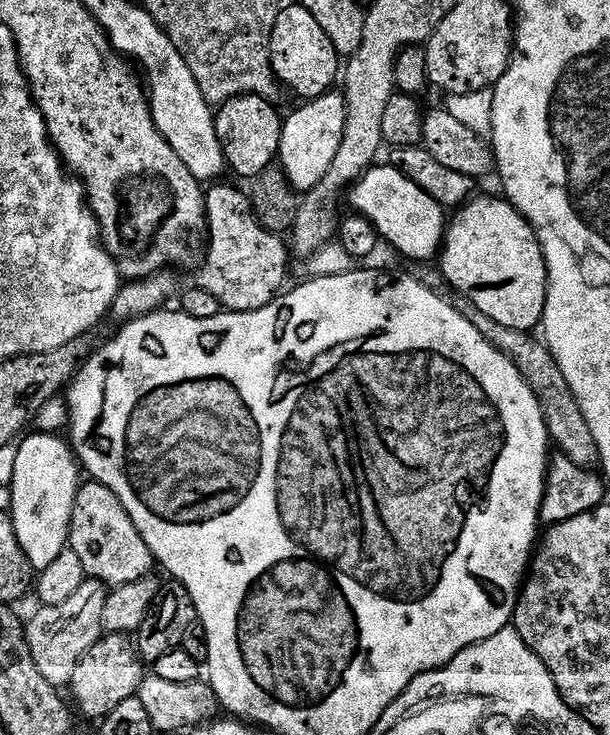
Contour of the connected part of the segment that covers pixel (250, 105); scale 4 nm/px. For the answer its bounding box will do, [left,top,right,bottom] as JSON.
[215,95,281,178]

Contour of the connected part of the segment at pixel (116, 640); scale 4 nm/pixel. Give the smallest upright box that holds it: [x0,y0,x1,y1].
[70,632,146,718]

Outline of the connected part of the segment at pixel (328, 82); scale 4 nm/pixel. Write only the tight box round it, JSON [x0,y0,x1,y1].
[269,2,338,98]

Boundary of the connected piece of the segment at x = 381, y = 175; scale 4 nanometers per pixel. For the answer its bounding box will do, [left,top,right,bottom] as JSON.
[346,164,446,262]

